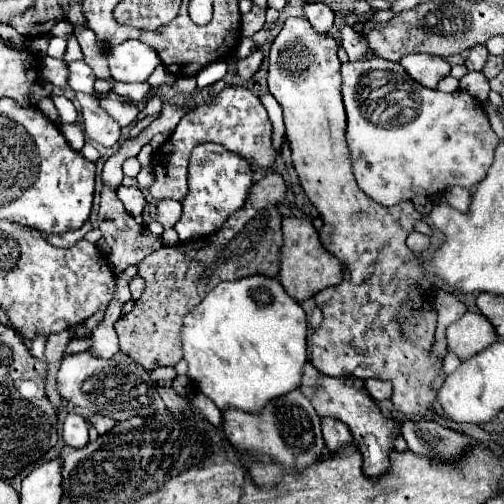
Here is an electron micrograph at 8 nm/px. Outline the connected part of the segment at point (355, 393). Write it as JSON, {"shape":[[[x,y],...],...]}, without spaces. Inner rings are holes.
{"shape":[[[306,363],[300,389],[310,399],[310,403],[314,405],[314,409],[320,417],[326,415],[332,419],[340,419],[342,423],[348,425],[348,429],[354,437],[354,443],[364,459],[364,465],[362,465],[364,475],[376,479],[376,477],[386,475],[390,469],[390,453],[394,449],[394,437],[400,435],[400,429],[396,427],[396,423],[392,419],[388,419],[380,413],[374,399],[362,387],[364,387],[362,379],[354,379],[354,377],[342,379],[342,377],[322,375],[318,369],[314,369],[310,363]]]}

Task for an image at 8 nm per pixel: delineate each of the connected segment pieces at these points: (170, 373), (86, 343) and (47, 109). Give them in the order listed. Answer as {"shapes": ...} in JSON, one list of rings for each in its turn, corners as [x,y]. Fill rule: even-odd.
{"shapes":[[[[160,367],[160,369],[150,371],[150,375],[152,375],[152,381],[156,385],[160,385],[164,381],[172,381],[176,377],[176,371],[174,371],[174,367]]],[[[86,337],[86,339],[73,339],[66,347],[64,357],[76,354],[76,353],[82,353],[82,351],[86,351],[90,347],[90,337]]],[[[44,97],[44,99],[40,99],[38,103],[36,103],[36,107],[52,121],[52,123],[58,123],[60,121],[60,117],[58,117],[58,111],[56,111],[56,107],[54,107],[54,103],[52,103],[52,99],[50,97]]]]}

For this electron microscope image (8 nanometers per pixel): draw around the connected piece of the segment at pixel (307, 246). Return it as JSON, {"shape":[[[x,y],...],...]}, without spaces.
{"shape":[[[288,217],[282,223],[282,233],[284,233],[284,243],[280,249],[280,273],[278,281],[286,289],[290,297],[296,301],[304,301],[324,287],[338,285],[342,281],[342,265],[338,265],[338,259],[330,255],[318,237],[318,231],[308,219],[298,219],[298,217]]]}

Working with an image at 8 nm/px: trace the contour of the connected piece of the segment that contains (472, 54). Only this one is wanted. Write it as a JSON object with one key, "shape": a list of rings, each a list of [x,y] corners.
{"shape":[[[474,45],[468,49],[468,55],[466,55],[466,69],[468,71],[482,71],[484,63],[486,63],[486,57],[488,57],[488,51],[484,45]]]}

